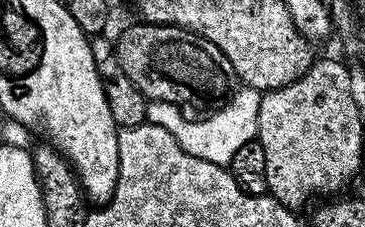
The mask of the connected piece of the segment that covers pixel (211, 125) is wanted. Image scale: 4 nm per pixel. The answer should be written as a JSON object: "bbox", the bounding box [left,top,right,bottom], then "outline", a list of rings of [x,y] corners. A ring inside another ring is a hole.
{"bbox":[145,87,261,167],"outline":[[[241,87],[221,109],[202,116],[205,117],[202,121],[188,121],[187,118],[181,117],[182,110],[178,106],[166,101],[149,101],[145,120],[150,125],[158,125],[171,131],[183,151],[199,159],[207,159],[207,163],[228,167],[235,151],[239,151],[243,143],[254,140],[257,136],[260,102],[261,93],[258,90]]]}

